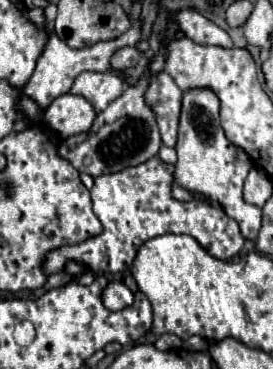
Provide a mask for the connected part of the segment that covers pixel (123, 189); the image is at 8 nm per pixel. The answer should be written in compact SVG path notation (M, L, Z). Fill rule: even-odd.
M155 156L139 166L123 168L115 174L103 174L95 178L95 184L91 188L91 200L99 200L99 220L103 224L103 232L99 236L87 238L81 244L49 250L43 262L45 276L61 272L67 260L77 260L95 274L125 272L131 268L133 258L143 242L167 232L193 236L205 250L211 252L211 256L219 260L229 260L237 256L245 242L239 224L233 218L229 218L221 206L215 206L207 200L175 200L171 196L173 172L173 164L165 164L161 162L161 158Z

